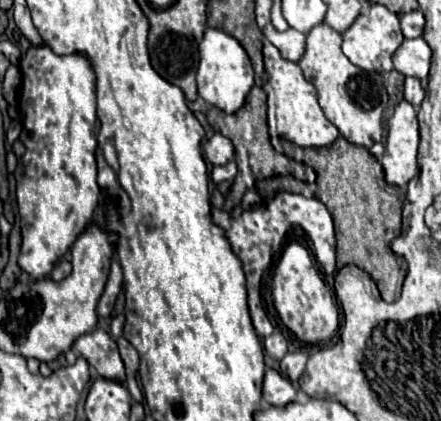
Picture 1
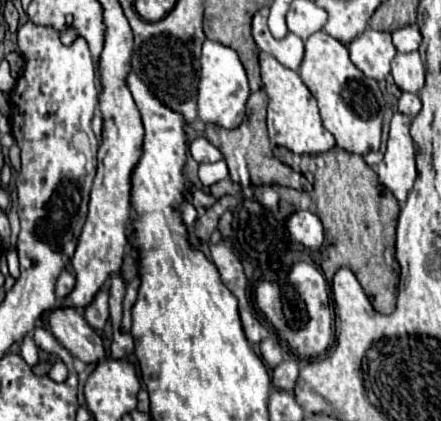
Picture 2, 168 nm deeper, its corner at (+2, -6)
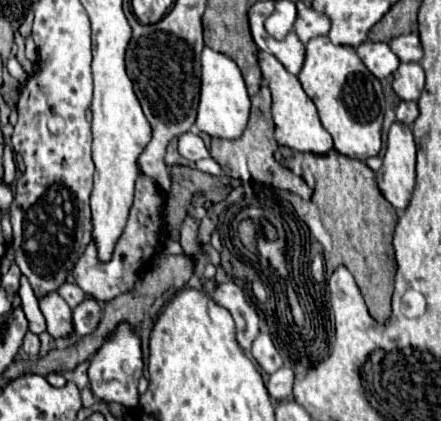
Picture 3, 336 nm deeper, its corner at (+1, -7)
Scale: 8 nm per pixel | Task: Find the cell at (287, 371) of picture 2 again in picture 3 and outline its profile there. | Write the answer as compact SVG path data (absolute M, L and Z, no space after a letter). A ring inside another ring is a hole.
M281 367L279 371L271 373L267 381L267 391L275 401L291 399L291 389L293 389L293 371L287 367Z

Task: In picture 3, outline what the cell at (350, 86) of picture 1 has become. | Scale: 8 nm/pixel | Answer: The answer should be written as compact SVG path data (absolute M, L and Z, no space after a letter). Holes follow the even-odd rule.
M315 37L305 47L305 65L297 77L315 103L323 127L331 133L335 149L359 161L377 155L381 149L381 125L385 115L385 97L379 79L371 75L353 47L333 45L327 37Z

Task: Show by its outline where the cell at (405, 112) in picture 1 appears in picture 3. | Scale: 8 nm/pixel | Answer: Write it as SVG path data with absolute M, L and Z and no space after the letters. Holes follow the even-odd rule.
M395 121L389 129L386 146L383 165L375 173L377 183L395 211L403 213L415 187L415 141L411 129Z

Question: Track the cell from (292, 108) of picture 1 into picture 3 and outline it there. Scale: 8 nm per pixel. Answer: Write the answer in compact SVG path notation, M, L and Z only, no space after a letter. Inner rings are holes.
M259 51L259 67L261 67L262 80L265 85L269 85L271 95L273 95L271 111L272 119L275 125L275 139L280 146L291 147L293 151L309 151L309 153L317 153L323 155L327 151L333 149L333 139L331 135L323 129L317 109L313 105L313 101L307 97L307 93L303 91L299 79L295 75L291 75L277 57L273 57L271 53Z

